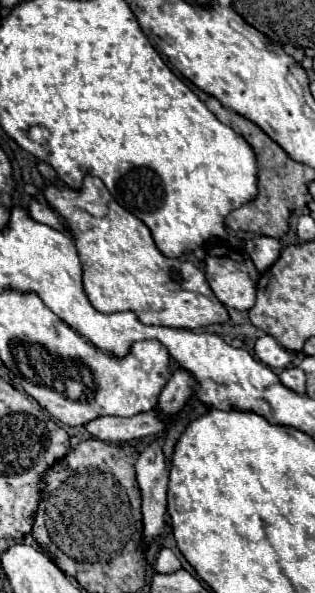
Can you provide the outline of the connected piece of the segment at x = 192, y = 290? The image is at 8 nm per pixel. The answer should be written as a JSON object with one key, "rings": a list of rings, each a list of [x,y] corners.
{"rings":[[[85,176],[81,190],[59,190],[49,186],[45,190],[45,198],[49,204],[65,218],[67,228],[75,240],[79,258],[83,262],[83,286],[89,302],[99,312],[125,312],[131,310],[139,316],[143,324],[153,326],[169,326],[169,328],[203,328],[211,324],[229,322],[227,308],[215,298],[213,290],[207,284],[203,270],[199,270],[193,262],[181,258],[167,258],[155,246],[149,228],[129,210],[119,206],[115,198],[109,194],[105,184],[95,176]]]}

